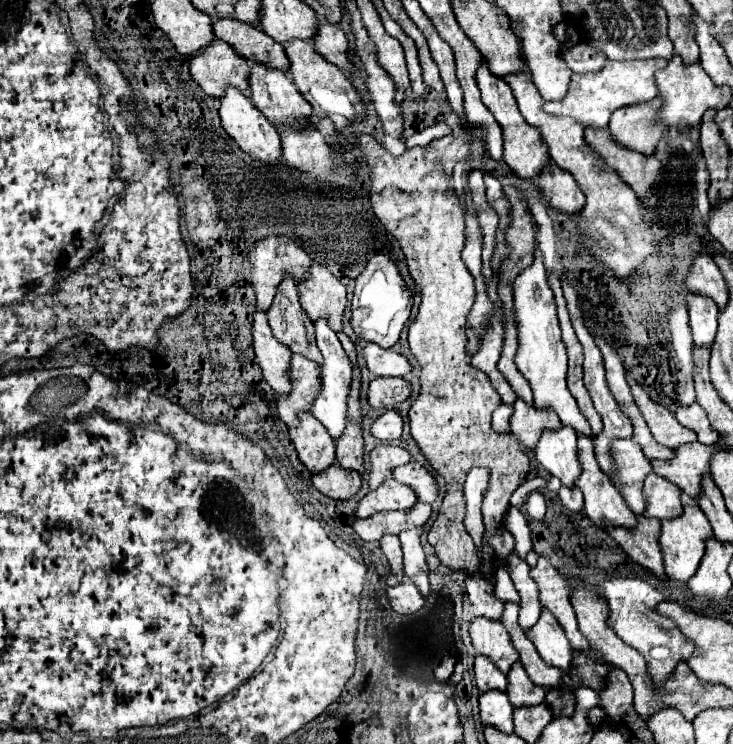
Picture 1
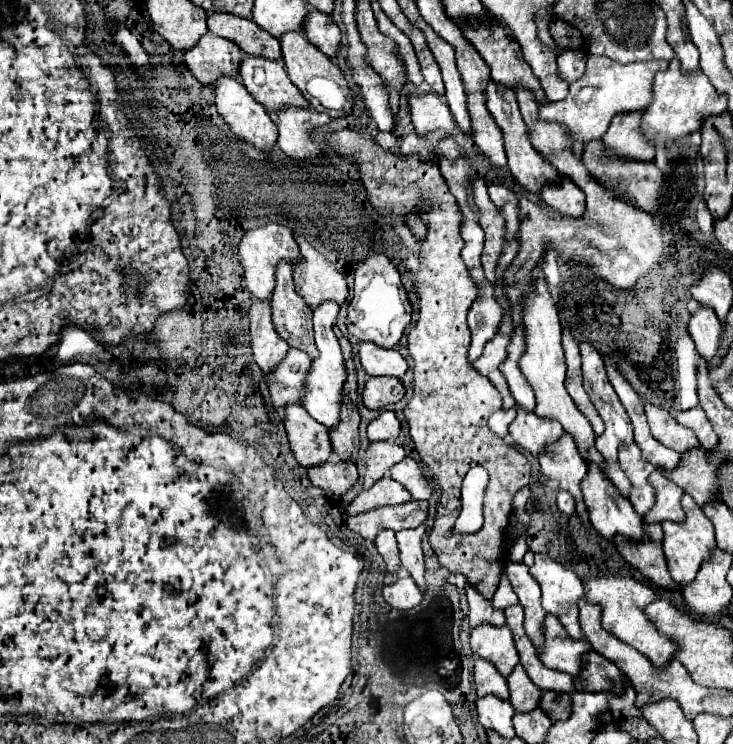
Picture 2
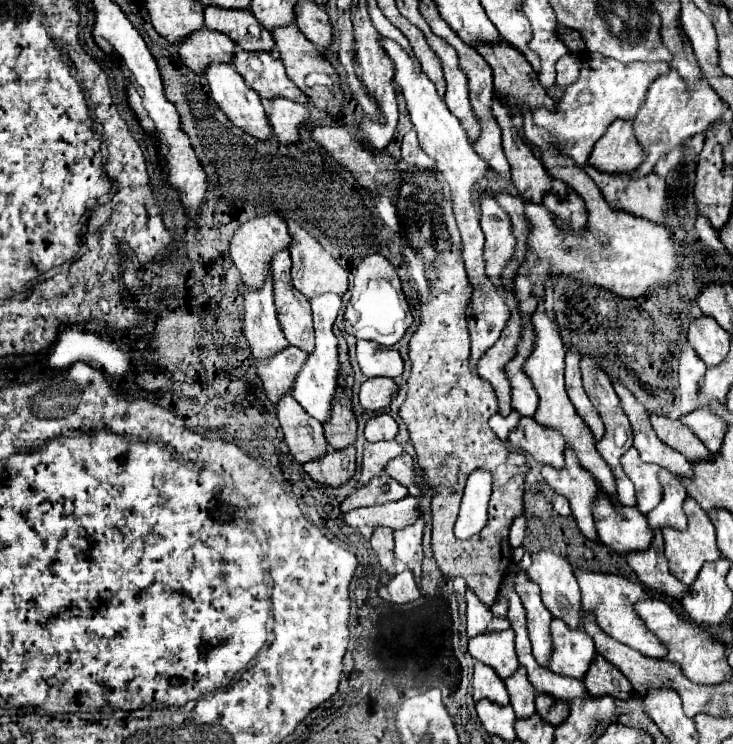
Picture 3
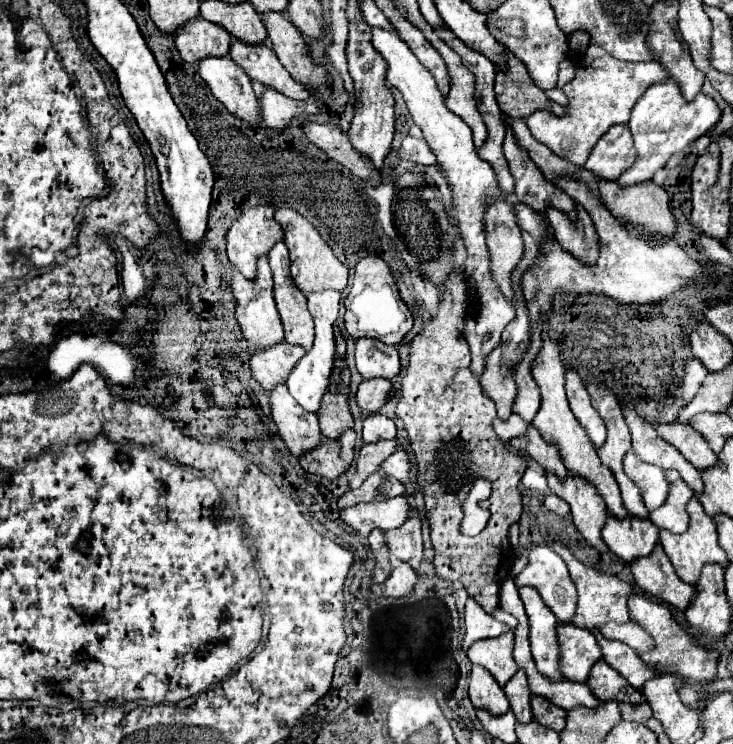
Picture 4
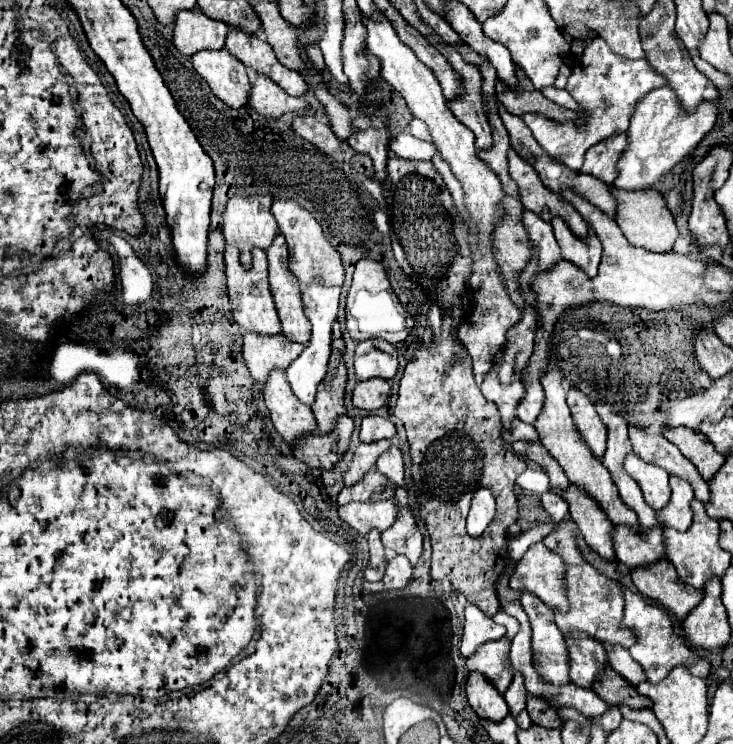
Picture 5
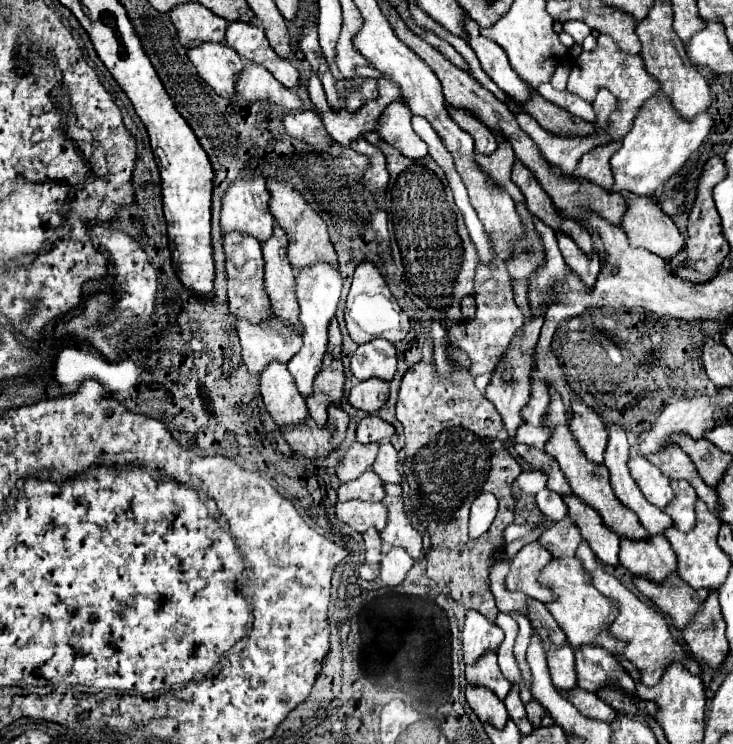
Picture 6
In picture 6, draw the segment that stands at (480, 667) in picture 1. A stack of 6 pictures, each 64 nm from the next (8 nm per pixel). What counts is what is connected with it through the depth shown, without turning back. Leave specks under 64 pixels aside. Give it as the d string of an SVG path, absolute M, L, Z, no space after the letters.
M468 684L466 700L468 700L470 708L476 712L476 716L480 718L480 722L488 722L496 728L502 728L508 722L506 706L500 698L496 698L496 694L492 690L488 690L484 686Z

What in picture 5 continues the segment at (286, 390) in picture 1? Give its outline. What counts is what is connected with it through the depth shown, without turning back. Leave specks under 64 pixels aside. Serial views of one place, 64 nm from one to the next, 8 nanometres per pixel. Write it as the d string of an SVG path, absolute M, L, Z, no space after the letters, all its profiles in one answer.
M226 246L226 276L228 276L228 296L232 302L232 314L234 322L240 324L246 332L262 334L262 336L274 336L280 334L280 320L274 308L274 300L270 294L270 284L268 284L268 260L264 250L254 250L252 252L252 270L244 270L238 260L238 252L232 246Z

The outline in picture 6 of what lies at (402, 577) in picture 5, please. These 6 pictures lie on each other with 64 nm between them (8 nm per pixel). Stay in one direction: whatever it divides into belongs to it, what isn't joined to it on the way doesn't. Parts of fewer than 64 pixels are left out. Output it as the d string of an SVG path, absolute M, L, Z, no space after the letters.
M390 548L384 552L382 564L380 564L380 576L378 582L384 586L398 586L404 582L408 570L412 568L414 560L404 552L404 548Z

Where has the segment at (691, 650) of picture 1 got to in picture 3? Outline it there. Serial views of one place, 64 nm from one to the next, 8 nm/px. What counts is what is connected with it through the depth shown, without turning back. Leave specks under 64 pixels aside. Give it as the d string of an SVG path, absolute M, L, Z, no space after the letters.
M574 570L580 590L582 590L582 614L594 612L598 626L618 642L624 642L626 646L642 652L644 656L650 658L664 658L666 656L666 646L646 628L646 624L640 620L640 616L634 610L634 604L640 600L652 598L650 592L636 582L630 582L628 578L614 576L614 574L590 574L582 570Z

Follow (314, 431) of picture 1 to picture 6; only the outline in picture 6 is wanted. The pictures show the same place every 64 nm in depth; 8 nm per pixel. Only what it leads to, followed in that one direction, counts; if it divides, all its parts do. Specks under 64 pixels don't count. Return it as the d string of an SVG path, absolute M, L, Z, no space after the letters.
M272 362L260 374L260 392L278 428L296 426L310 420L306 402L296 392L296 386L292 384L292 376L286 364Z

